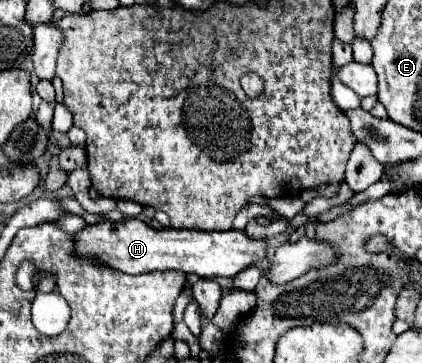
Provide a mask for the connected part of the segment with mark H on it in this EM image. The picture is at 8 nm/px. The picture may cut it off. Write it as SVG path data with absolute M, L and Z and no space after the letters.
M125 219L125 221L105 221L97 225L87 225L81 233L75 235L75 251L81 257L97 257L99 261L111 265L113 269L119 269L129 275L141 275L141 273L153 273L153 271L183 271L183 273L195 273L199 277L233 277L245 267L257 263L265 255L265 241L253 241L247 239L241 231L197 231L197 229L153 229L141 219Z

